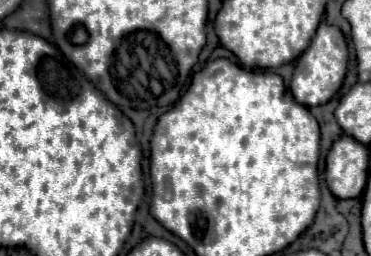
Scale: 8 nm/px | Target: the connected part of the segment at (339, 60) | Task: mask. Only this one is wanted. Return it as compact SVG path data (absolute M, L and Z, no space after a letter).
M322 21L320 27L316 29L316 35L312 37L310 47L296 61L296 69L290 81L290 93L298 103L306 107L324 105L340 89L346 75L346 67L348 67L348 45L342 31L336 25Z

